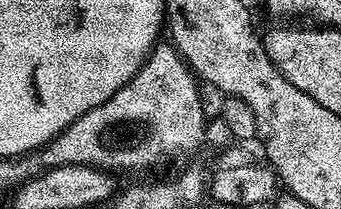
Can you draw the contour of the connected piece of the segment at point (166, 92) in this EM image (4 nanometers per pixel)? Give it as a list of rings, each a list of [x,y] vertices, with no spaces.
[[[172,44],[154,45],[149,51],[139,73],[111,100],[91,108],[79,120],[75,120],[48,146],[40,151],[39,157],[50,166],[97,166],[101,170],[145,170],[148,166],[157,166],[160,162],[169,162],[172,158],[181,158],[184,154],[193,154],[205,138],[205,106],[201,103],[201,90],[198,75],[189,68],[188,62],[181,57],[176,46]]]

